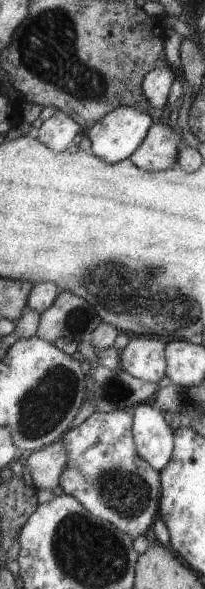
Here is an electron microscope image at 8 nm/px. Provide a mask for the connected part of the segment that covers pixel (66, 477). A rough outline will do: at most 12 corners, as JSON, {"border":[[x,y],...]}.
{"border":[[131,411],[63,433],[63,495],[133,538],[158,514],[159,473]]}

